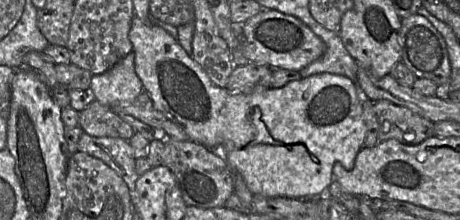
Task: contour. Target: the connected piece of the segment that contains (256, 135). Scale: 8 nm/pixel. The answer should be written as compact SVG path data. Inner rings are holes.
M135 17L132 21L129 38L133 47L132 52L135 56L135 71L142 81L144 91L150 95L156 109L177 123L191 141L197 142L213 152L214 149L220 148L231 169L242 176L248 189L254 195L287 197L291 199L320 198L334 181L332 169L335 163L340 163L346 170L353 169L358 152L364 148L366 125L363 120L361 93L356 83L351 79L341 75L321 73L301 78L278 89L271 87L249 94L232 93L226 88L217 87L205 70L185 51L178 41L153 21L144 21Z

